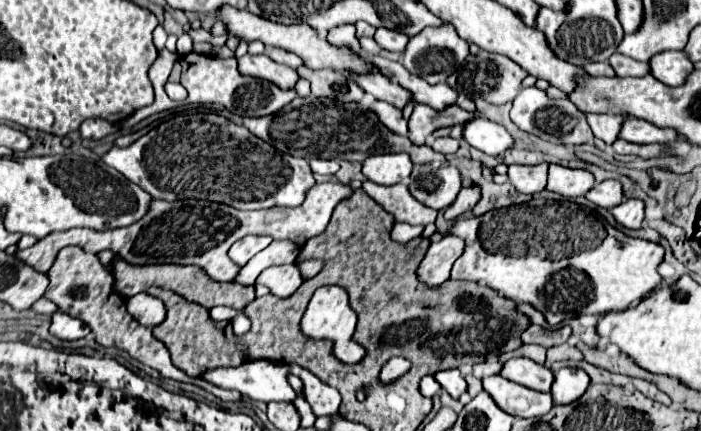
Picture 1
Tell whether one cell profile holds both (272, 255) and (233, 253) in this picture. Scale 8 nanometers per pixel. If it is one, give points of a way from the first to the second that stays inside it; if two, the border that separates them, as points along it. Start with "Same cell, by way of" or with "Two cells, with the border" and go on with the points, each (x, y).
Two cells, with the border (242, 267), (248, 264), (258, 252), (264, 251), (273, 242), (273, 239)

